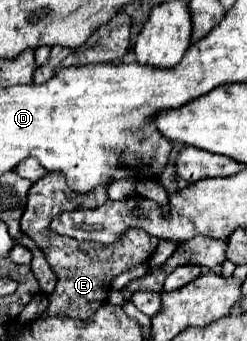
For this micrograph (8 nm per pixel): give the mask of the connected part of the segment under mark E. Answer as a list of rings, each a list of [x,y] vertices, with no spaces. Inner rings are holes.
[[[50,171],[44,175],[44,179],[36,181],[30,191],[28,191],[28,205],[26,211],[22,215],[22,233],[32,237],[34,243],[42,249],[46,261],[50,263],[52,271],[58,277],[56,289],[50,295],[50,305],[48,305],[48,315],[60,315],[60,317],[72,317],[72,319],[88,319],[92,317],[92,313],[106,303],[106,293],[110,291],[110,281],[120,275],[122,271],[126,271],[132,265],[142,263],[144,259],[148,259],[156,245],[158,239],[154,235],[148,235],[144,229],[136,229],[130,227],[124,231],[124,235],[110,245],[102,245],[102,243],[92,243],[92,241],[76,241],[72,237],[64,237],[58,235],[50,229],[50,221],[52,217],[58,217],[62,211],[72,211],[72,209],[92,209],[102,205],[104,201],[108,201],[108,185],[100,185],[92,191],[88,191],[86,195],[76,195],[76,191],[72,191],[66,183],[64,183],[64,175],[60,175],[60,171]]]

